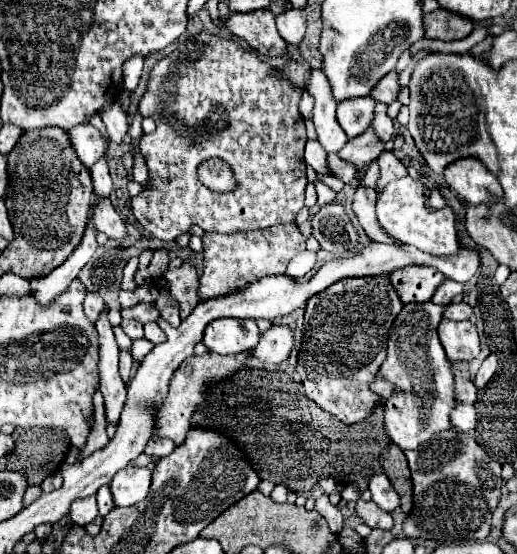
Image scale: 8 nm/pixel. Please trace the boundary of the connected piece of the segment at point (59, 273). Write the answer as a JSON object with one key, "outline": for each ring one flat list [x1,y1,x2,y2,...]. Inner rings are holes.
{"outline":[[91,221,87,223,87,229,85,229,85,235,83,235,83,241,81,245,75,249,75,253,61,265,57,267,55,271,51,271,47,277,41,277,41,279,35,279,33,281,33,299,39,303,39,305,51,305,59,295,63,295,61,291,65,291,71,283,71,279,77,277,79,269,91,259,91,255,95,253,97,249,97,241,95,241,95,233,97,229,91,225]]}

